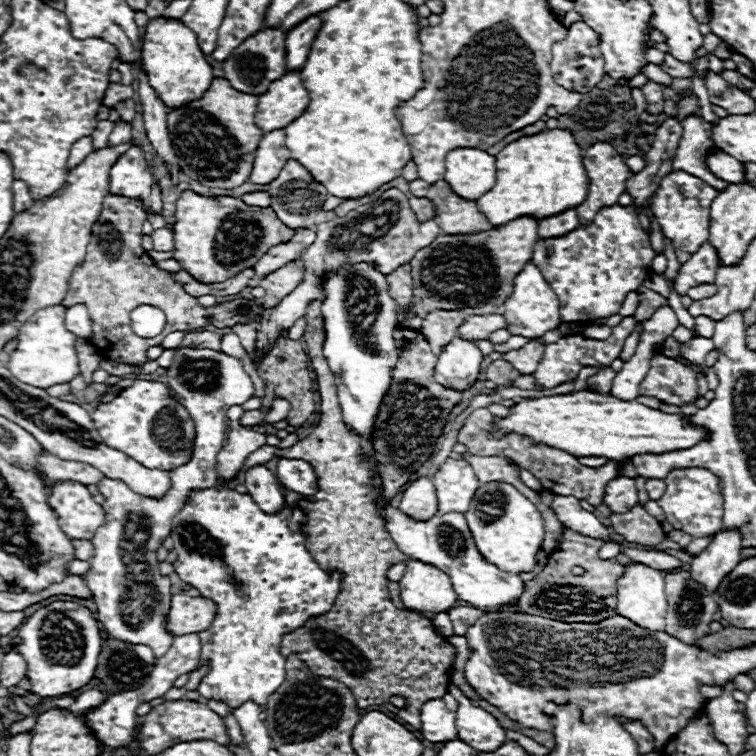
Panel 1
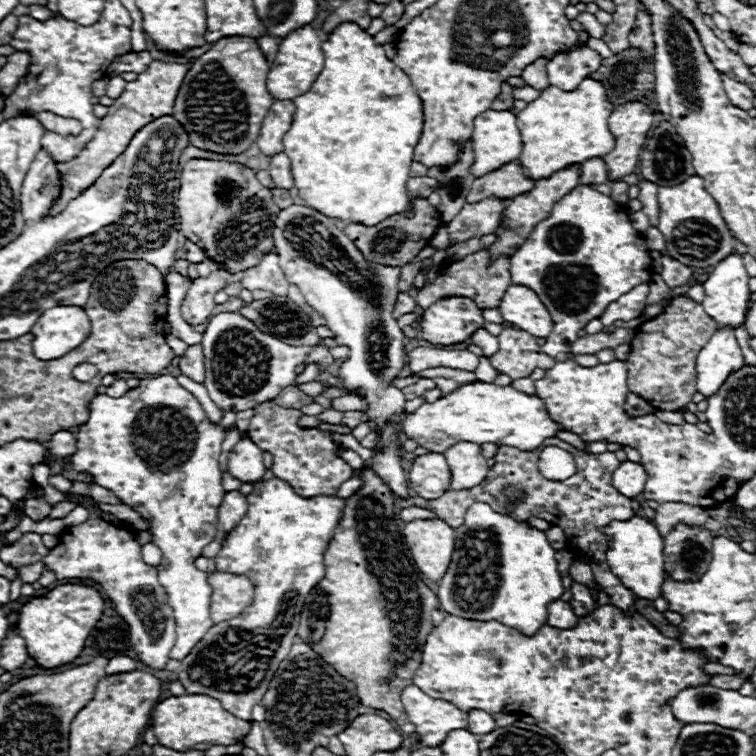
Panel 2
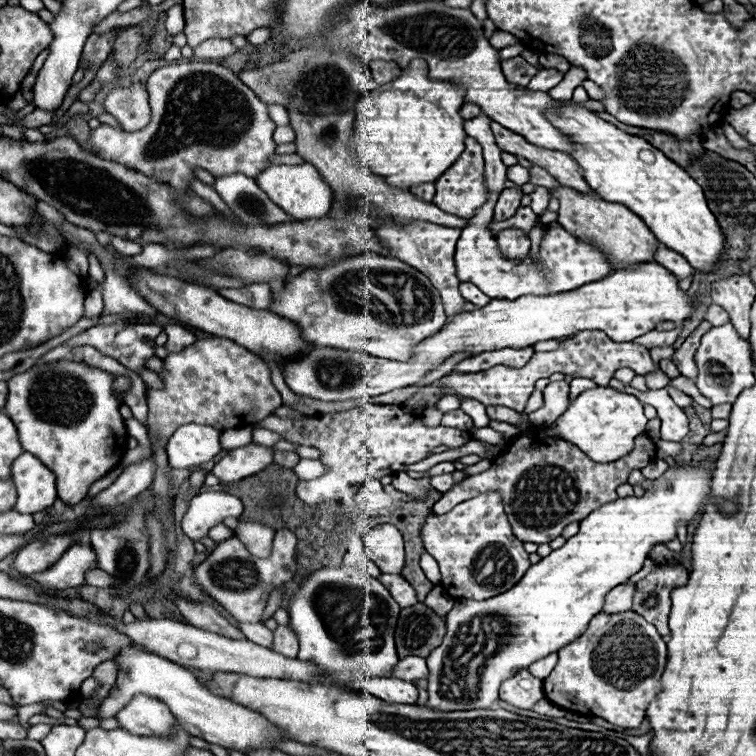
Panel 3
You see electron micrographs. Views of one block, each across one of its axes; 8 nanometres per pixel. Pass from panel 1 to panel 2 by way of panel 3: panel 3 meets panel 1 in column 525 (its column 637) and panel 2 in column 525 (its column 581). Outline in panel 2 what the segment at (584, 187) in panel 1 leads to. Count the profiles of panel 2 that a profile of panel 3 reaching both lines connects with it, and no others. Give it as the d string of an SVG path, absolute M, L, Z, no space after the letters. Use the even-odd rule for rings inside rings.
M584 78L574 90L566 92L558 86L548 86L540 90L540 96L518 112L518 130L522 136L524 150L520 154L520 162L526 172L534 178L548 178L550 174L596 156L606 156L614 148L614 136L608 128L608 118L614 112L614 106L606 98L606 90L602 82L594 78Z

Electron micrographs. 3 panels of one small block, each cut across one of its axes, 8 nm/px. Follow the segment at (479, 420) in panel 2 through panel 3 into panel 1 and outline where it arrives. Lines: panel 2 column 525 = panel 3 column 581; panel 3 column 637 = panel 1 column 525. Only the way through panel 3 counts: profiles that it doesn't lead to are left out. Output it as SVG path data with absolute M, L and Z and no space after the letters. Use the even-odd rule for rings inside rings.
M586 390L516 402L508 416L494 416L492 426L494 438L502 438L512 432L530 438L534 444L566 450L576 458L602 456L616 462L628 460L634 454L662 454L690 448L704 438L704 430L700 428L682 428L680 414L664 414L660 410L642 406L636 400L624 402L614 396L590 394Z

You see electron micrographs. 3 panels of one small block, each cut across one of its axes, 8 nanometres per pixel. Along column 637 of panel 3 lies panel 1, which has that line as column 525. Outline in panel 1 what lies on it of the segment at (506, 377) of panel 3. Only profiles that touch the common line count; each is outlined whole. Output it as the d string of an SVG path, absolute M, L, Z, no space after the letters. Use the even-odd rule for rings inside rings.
M530 340L526 346L502 354L502 358L506 362L510 362L518 372L530 374L530 372L536 370L536 366L538 366L538 362L540 362L540 358L544 354L544 348L546 348L546 344L542 344L538 340Z

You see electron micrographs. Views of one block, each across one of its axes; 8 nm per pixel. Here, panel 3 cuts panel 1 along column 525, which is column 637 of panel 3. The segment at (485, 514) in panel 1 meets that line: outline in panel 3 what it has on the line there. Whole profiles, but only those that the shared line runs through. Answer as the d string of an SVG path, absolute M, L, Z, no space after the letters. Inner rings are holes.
M704 460L700 462L696 468L692 464L676 464L676 466L668 466L668 470L656 478L652 482L650 488L646 488L644 496L628 496L628 498L618 498L614 502L608 502L604 506L600 506L598 510L590 512L582 522L580 522L580 530L576 536L568 538L566 544L562 548L556 548L552 550L546 558L542 558L538 564L532 564L528 568L528 572L522 576L522 580L512 586L510 590L506 590L504 594L498 594L496 598L488 598L488 600L458 600L456 606L452 608L452 612L446 616L446 636L444 636L444 642L432 650L432 654L426 658L428 662L428 670L430 670L430 676L428 676L428 704L426 708L434 708L434 710L476 710L476 708L488 708L496 698L498 698L498 688L500 688L500 682L504 682L504 678L510 678L516 670L522 670L522 668L528 668L532 662L552 654L552 652L558 652L560 646L566 646L568 642L572 642L574 638L578 638L580 634L584 634L584 630L588 628L590 620L602 612L604 608L604 598L606 594L614 588L614 586L620 586L624 584L632 574L636 574L642 566L644 566L644 560L650 556L650 552L654 550L654 546L658 544L668 544L670 540L676 538L676 530L678 530L678 524L684 522L684 524L690 524L702 510L708 502L712 502L712 490L710 490L710 480L712 480L712 470L714 470L714 460Z

